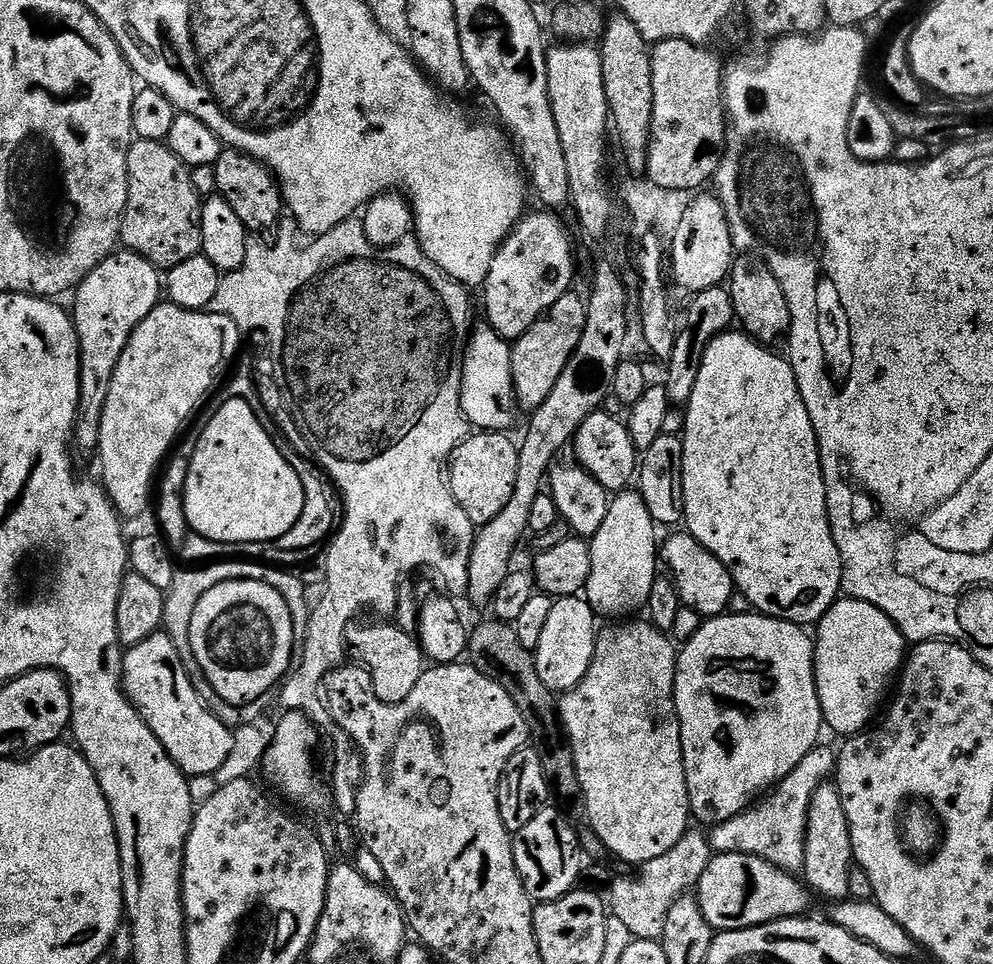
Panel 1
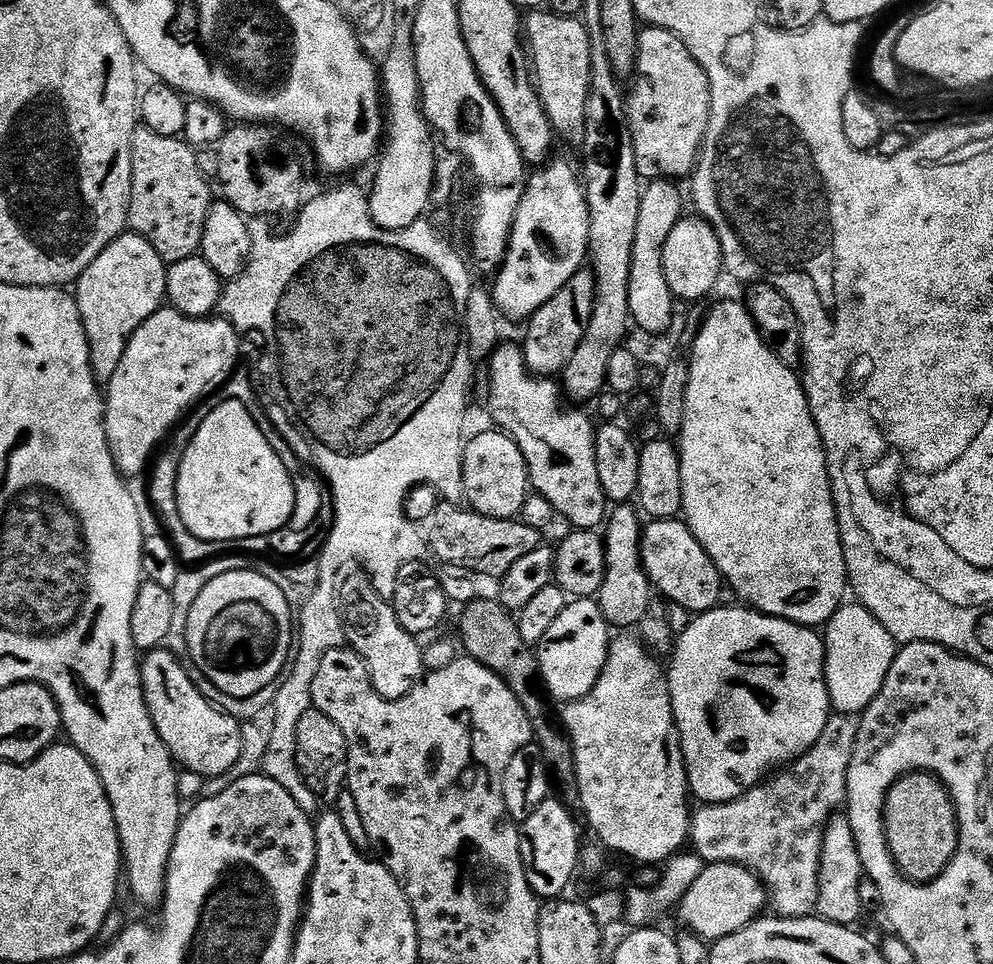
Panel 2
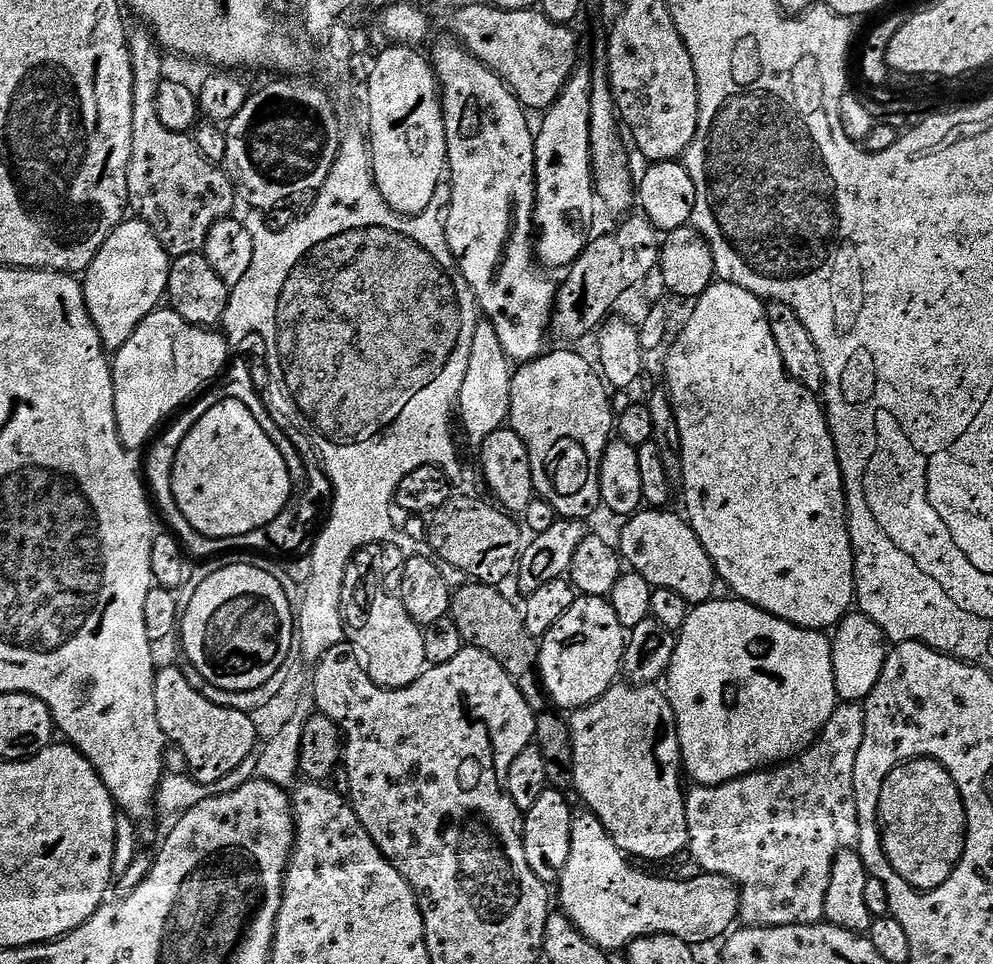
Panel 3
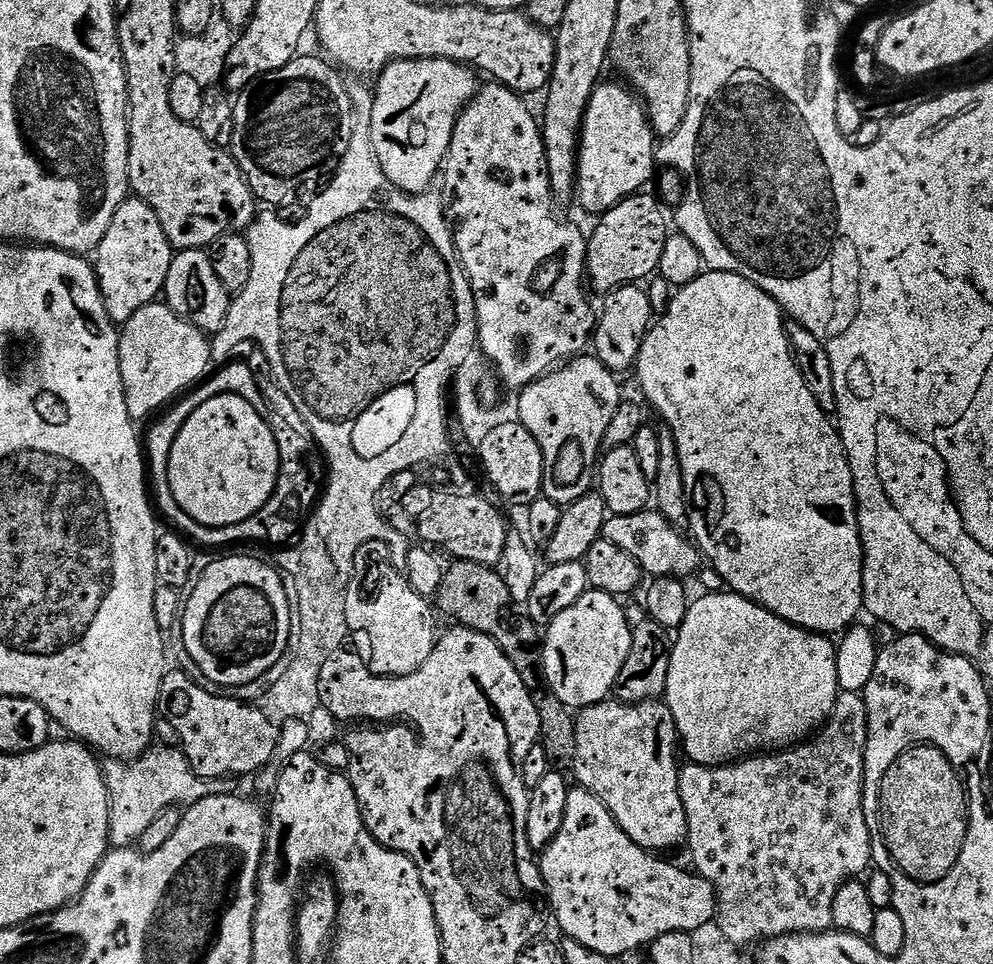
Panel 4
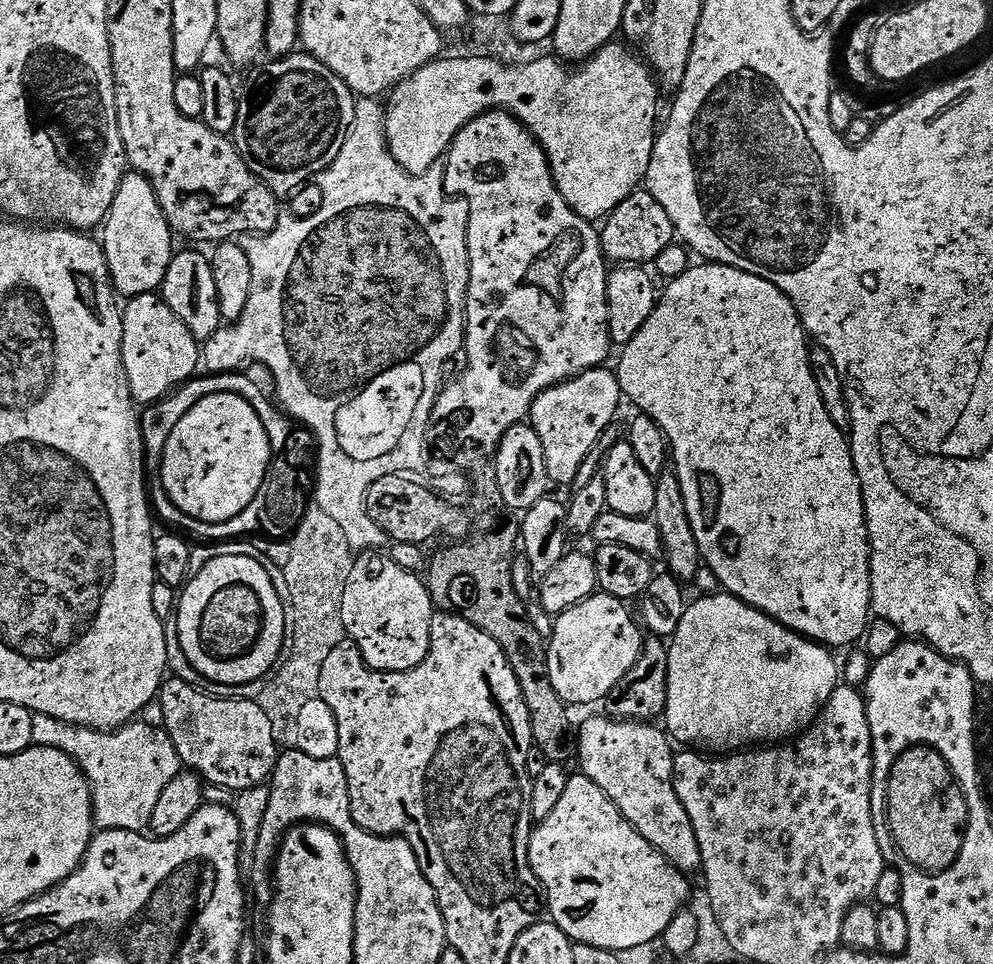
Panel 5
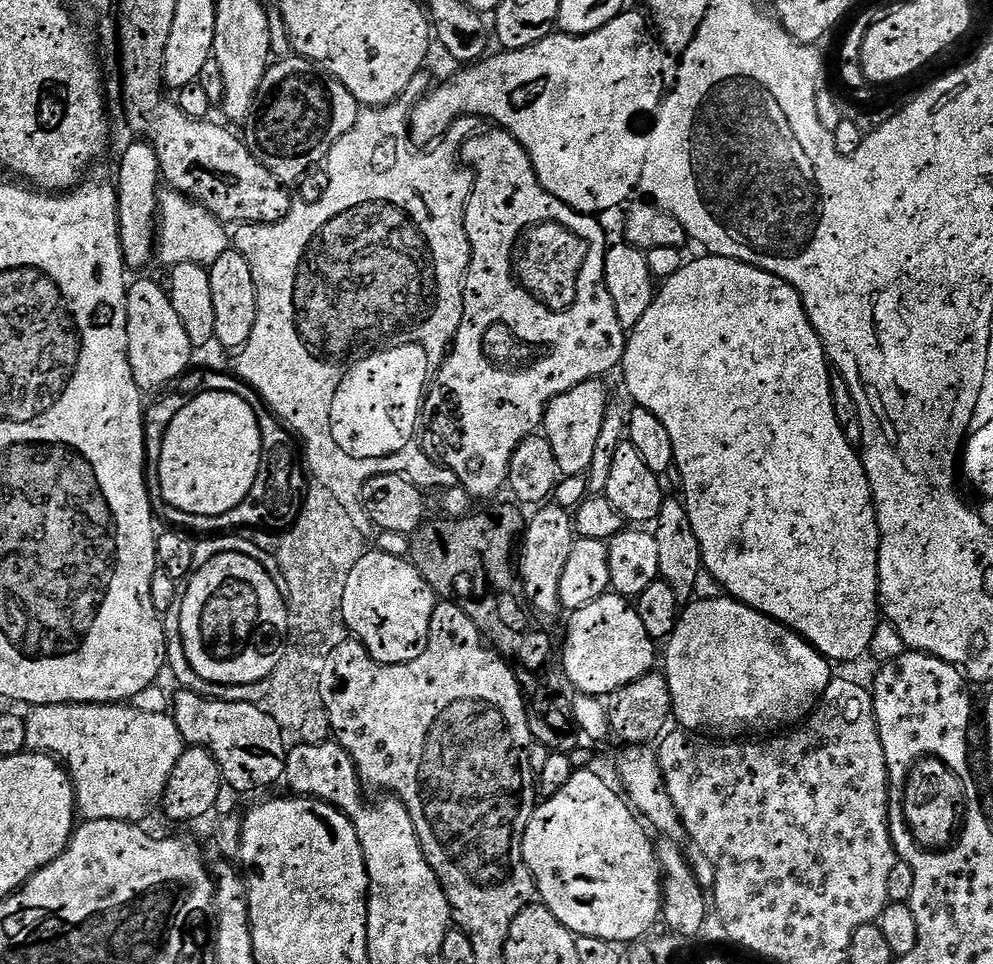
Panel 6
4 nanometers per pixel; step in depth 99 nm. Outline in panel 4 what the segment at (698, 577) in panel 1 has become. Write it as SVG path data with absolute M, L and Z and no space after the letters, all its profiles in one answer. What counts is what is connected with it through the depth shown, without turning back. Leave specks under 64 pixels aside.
M645 510L638 514L626 514L625 516L609 515L608 521L604 524L603 539L614 542L614 546L622 546L622 550L626 550L626 554L630 554L634 562L638 562L641 573L648 578L695 577L702 567L700 549L681 529L666 522L666 518L662 518L662 514L655 510Z

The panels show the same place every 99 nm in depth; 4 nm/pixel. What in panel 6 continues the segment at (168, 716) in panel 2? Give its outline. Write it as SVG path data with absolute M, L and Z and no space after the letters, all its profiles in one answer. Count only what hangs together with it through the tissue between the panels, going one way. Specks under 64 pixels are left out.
M183 690L176 694L170 700L170 714L185 745L206 749L218 762L220 775L227 787L247 794L283 781L284 763L288 757L284 744L286 736L278 722L263 712L261 705L213 700Z

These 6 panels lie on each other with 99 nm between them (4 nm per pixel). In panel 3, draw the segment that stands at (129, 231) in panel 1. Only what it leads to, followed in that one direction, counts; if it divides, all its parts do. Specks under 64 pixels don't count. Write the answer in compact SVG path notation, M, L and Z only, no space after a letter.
M140 26L137 32L129 31L128 53L132 59L132 149L128 163L128 203L131 211L139 219L154 230L158 242L168 252L169 257L195 256L203 253L206 234L210 234L210 226L216 220L222 220L233 215L232 207L238 204L236 191L223 167L211 164L198 150L191 135L174 130L166 130L158 119L156 95L161 80L165 79L162 49L156 43L155 36L147 27Z

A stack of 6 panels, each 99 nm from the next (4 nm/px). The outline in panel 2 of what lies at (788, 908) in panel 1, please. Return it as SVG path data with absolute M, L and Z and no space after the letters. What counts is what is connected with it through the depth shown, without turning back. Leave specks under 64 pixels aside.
M708 864L680 900L678 911L687 931L703 940L715 942L751 924L765 911L763 908L767 904L768 893L764 883L749 868L741 864Z

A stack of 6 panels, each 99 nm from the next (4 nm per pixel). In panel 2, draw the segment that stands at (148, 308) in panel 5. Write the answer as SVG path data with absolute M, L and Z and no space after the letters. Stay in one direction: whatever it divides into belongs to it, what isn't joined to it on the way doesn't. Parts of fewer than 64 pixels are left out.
M165 306L146 318L130 338L114 378L106 385L104 406L106 438L125 477L133 478L149 467L160 439L181 423L180 415L207 390L211 380L228 380L228 367L239 358L240 335L231 321L216 319L184 316Z

